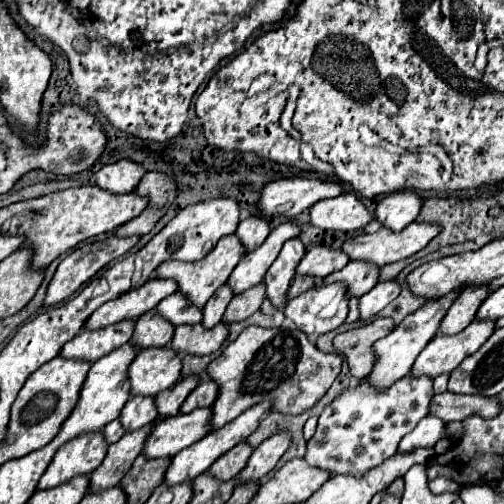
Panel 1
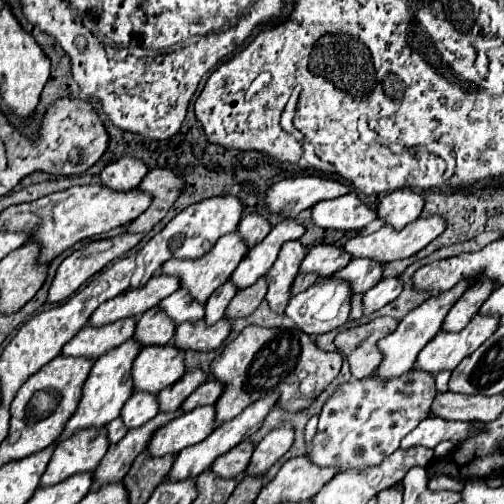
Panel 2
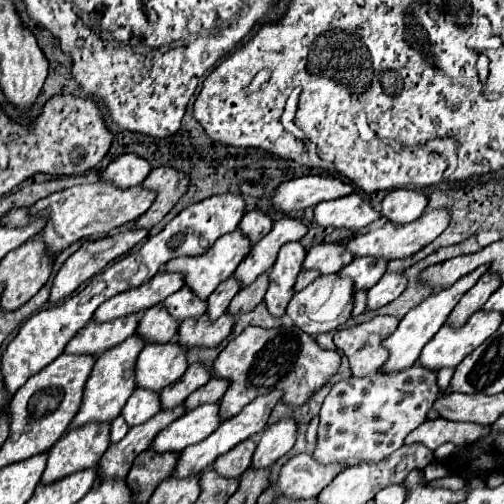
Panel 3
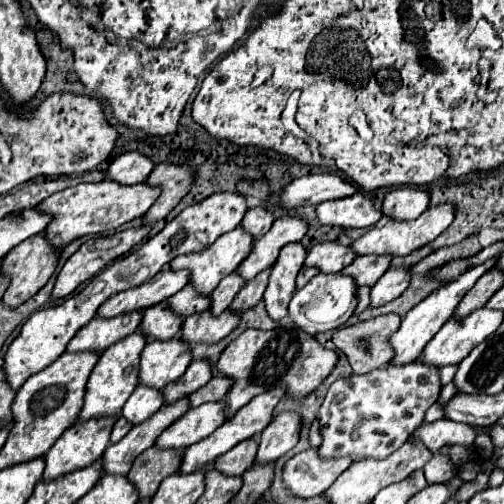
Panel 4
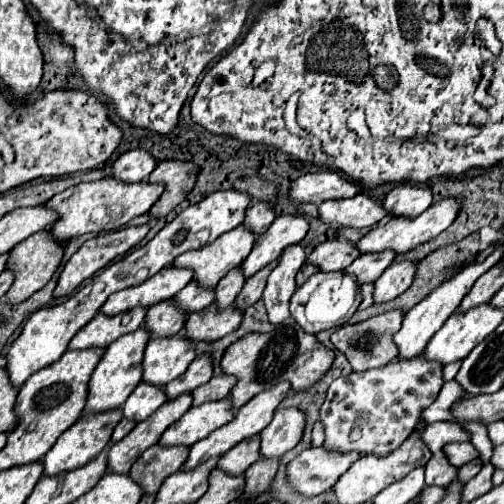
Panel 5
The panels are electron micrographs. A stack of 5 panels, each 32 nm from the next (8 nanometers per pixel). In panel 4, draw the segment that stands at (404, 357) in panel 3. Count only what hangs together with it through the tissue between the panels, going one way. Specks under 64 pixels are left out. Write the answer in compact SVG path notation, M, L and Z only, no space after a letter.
M490 258L490 260L486 260L484 264L478 264L478 266L474 266L474 268L468 268L468 270L462 272L456 280L450 280L450 282L442 284L442 286L440 286L438 290L434 290L428 298L424 298L420 304L416 304L416 306L402 318L402 324L400 324L398 332L394 332L392 338L390 338L390 344L392 344L394 352L396 352L396 356L392 358L392 364L408 364L412 358L418 358L418 356L422 354L424 346L428 344L428 340L430 340L430 338L442 328L442 324L454 314L454 310L456 310L456 306L460 304L460 300L464 298L464 294L466 294L466 292L476 284L476 280L478 280L484 272L488 272L494 264L496 264L496 260Z

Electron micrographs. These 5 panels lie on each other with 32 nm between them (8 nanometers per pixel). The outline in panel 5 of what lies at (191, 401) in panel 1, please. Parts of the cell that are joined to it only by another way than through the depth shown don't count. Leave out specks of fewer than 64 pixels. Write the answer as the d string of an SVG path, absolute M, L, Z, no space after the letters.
M228 374L212 376L206 384L202 384L200 388L196 388L196 390L192 392L192 396L194 396L194 406L204 404L204 402L212 402L212 400L228 398L228 394L230 394L230 390L234 388L234 384L236 384L236 378L234 378L234 376L228 376Z

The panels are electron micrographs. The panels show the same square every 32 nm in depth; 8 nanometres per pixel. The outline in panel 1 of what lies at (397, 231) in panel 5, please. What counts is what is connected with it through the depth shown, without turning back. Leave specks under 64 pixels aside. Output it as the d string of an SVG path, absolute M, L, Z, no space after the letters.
M412 222L402 232L380 228L374 234L358 234L354 238L348 238L342 250L350 256L350 260L368 260L384 266L416 254L436 234L440 234L440 224Z

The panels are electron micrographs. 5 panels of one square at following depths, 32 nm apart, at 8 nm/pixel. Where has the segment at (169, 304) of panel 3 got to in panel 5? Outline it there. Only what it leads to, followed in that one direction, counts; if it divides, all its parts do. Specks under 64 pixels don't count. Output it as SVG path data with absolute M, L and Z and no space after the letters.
M194 280L188 286L184 286L174 300L178 302L180 308L184 308L188 314L196 312L198 308L206 308L214 302L214 290L212 288L200 288L200 284Z

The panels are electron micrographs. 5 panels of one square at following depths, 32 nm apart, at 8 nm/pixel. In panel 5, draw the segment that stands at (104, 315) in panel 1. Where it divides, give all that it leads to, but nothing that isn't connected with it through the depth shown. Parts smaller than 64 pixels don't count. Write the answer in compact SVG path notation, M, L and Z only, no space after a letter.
M166 266L158 274L144 280L142 284L130 286L130 288L124 288L124 290L118 290L116 294L112 294L104 302L100 312L114 316L114 314L132 310L138 304L142 304L146 308L154 306L156 302L162 302L162 300L176 296L192 280L192 276L194 276L194 272L190 268Z

